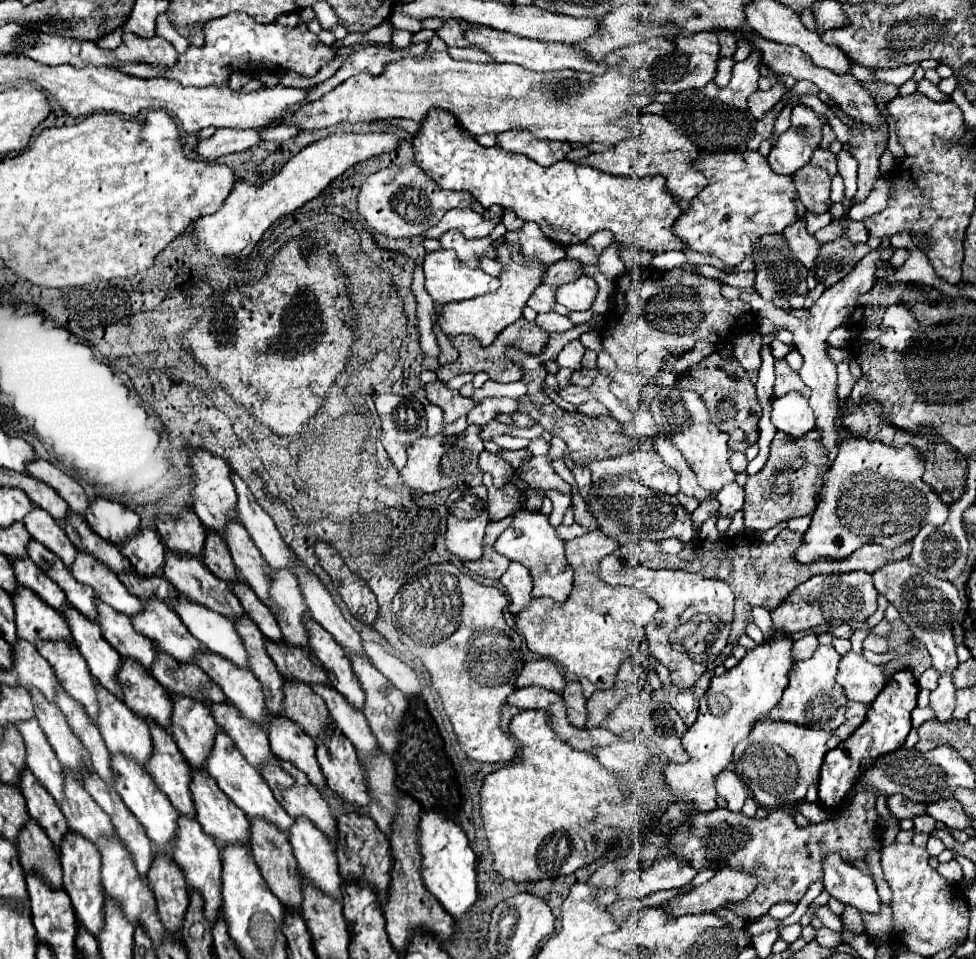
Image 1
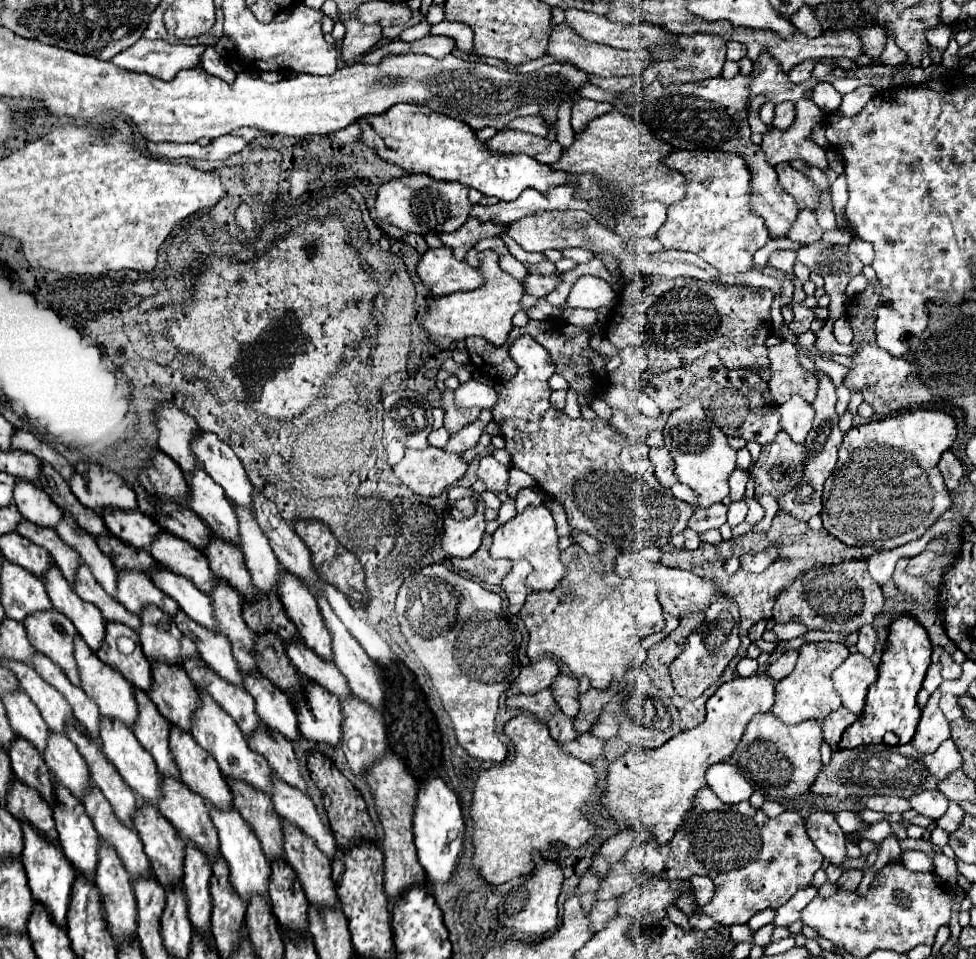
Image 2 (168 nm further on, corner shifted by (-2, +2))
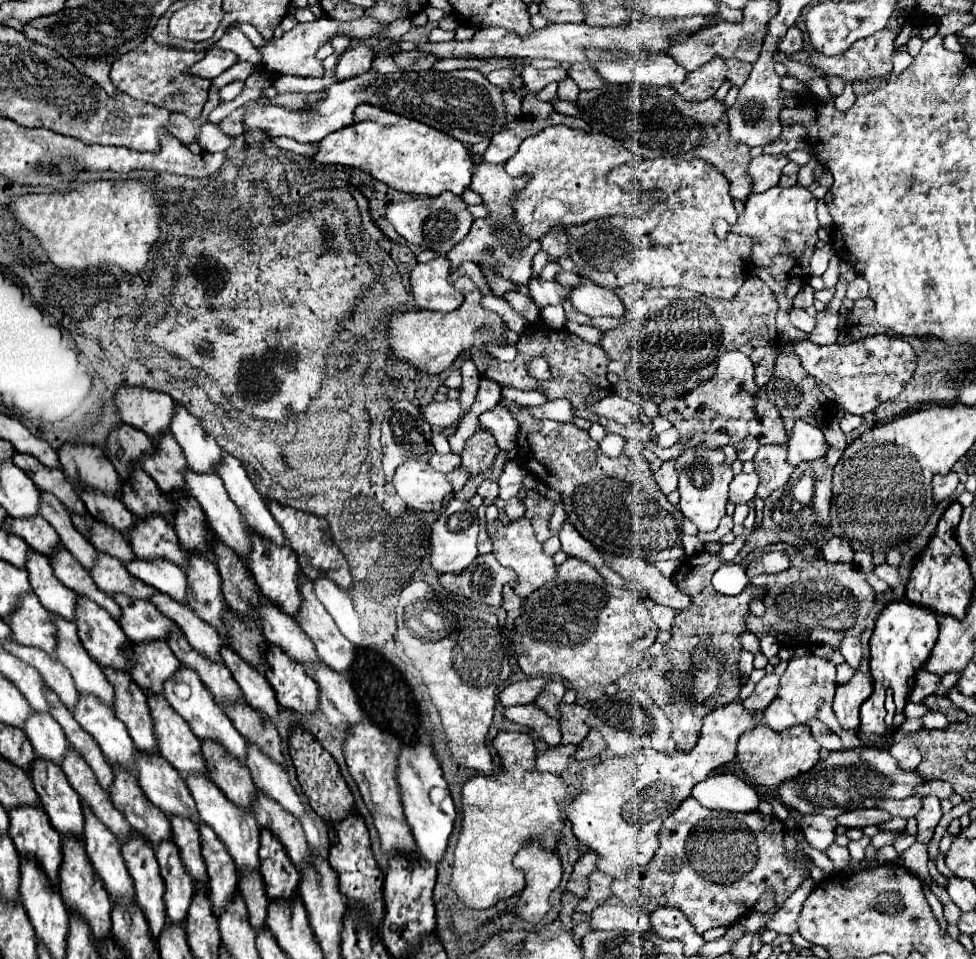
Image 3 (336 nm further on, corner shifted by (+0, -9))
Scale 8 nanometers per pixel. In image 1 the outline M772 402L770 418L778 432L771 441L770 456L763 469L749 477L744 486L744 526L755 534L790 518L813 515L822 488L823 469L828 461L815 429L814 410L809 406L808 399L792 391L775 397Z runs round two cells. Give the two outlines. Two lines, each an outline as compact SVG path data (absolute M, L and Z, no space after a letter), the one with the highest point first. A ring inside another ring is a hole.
M798 392L775 397L772 402L771 423L778 431L800 438L815 429L814 410L809 406L808 399Z
M817 429L809 431L800 438L790 437L785 432L776 432L771 441L770 456L765 466L758 474L749 477L744 486L745 496L742 511L745 517L745 529L751 529L755 531L755 534L758 534L777 526L783 521L788 521L790 518L813 515L818 503L818 493L822 488L822 478L825 473L823 469L827 464L827 457L827 454L823 451Z

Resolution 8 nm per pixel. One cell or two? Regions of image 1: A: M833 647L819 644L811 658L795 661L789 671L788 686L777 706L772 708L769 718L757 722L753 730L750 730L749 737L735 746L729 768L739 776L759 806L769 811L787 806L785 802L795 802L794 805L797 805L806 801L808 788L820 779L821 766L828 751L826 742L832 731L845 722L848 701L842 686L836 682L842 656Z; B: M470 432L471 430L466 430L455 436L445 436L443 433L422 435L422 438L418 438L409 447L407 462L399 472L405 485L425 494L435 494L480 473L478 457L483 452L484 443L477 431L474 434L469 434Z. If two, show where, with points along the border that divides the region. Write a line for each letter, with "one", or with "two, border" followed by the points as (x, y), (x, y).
A: two, border (769, 718), (819, 727), (830, 733)
B: one

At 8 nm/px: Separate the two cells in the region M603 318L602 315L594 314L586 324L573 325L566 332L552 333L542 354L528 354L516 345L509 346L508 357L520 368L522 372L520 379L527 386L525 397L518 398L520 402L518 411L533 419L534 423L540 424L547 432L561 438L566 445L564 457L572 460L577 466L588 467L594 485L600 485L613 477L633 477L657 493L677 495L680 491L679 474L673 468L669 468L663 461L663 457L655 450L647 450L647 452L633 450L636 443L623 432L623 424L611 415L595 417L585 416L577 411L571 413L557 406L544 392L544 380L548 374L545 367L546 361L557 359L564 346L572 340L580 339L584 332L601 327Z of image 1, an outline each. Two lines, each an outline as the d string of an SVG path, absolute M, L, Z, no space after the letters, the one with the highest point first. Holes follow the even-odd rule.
M594 314L593 318L586 324L577 324L570 327L566 332L554 332L547 341L546 349L542 354L528 354L519 349L516 345L511 345L507 349L508 357L515 363L522 372L521 381L527 386L525 397L518 398L520 402L520 413L534 420L534 423L540 424L544 430L554 436L561 438L565 442L564 457L572 460L574 464L581 467L589 467L589 463L595 460L606 460L622 456L623 453L632 451L636 443L623 432L623 424L620 424L611 415L605 416L585 416L575 411L573 413L560 408L551 401L549 395L544 392L544 380L547 376L545 367L546 361L557 359L557 356L563 350L566 344L572 340L580 339L584 332L590 332L593 329L601 327L603 316Z
M632 450L615 458L591 461L588 469L594 485L613 477L633 477L657 493L677 495L680 491L679 474L655 450Z

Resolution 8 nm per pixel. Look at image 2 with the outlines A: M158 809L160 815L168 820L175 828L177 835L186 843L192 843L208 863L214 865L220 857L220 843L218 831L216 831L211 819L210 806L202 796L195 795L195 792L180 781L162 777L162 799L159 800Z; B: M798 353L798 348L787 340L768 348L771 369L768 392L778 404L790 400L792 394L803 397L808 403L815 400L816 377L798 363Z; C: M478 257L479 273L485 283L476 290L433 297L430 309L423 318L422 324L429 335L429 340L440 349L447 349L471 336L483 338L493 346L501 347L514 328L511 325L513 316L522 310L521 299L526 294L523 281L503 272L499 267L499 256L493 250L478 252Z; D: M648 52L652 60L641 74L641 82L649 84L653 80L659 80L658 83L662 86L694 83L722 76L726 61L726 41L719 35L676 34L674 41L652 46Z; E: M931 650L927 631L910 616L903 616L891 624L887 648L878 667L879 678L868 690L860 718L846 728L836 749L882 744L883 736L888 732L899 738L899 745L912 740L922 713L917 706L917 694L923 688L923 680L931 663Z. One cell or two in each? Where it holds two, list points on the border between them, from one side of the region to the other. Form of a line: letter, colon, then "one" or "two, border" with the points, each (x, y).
A: one
B: one
C: one
D: one
E: one

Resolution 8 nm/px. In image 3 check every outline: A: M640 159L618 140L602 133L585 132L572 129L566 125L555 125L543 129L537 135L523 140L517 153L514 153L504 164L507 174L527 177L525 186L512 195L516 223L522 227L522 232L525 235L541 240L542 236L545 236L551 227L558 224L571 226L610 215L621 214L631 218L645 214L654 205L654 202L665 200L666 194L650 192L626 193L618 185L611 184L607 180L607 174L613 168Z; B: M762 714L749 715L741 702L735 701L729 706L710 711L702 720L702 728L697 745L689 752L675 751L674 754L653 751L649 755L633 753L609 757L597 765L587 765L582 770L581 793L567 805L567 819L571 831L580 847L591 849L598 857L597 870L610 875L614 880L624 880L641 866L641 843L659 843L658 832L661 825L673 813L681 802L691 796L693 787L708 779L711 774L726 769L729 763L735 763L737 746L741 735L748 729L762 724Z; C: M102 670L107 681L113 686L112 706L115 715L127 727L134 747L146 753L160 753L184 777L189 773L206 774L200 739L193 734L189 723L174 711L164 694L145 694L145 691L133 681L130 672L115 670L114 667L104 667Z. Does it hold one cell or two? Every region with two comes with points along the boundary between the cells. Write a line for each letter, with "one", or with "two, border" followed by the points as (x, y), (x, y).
A: one
B: one
C: two, border (148, 694), (146, 702), (152, 720), (152, 733), (156, 740), (158, 751)

